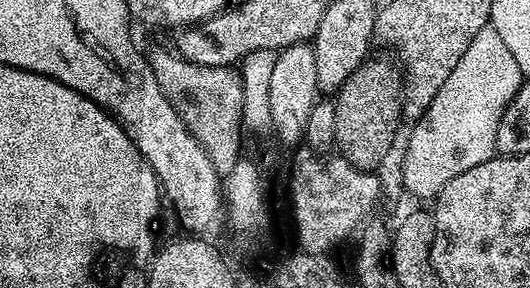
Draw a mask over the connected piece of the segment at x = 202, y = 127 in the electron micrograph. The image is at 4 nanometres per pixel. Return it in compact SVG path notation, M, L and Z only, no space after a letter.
M156 50L149 53L147 59L152 65L154 76L158 84L164 87L164 96L173 100L179 100L178 109L188 131L200 140L205 150L208 151L214 168L222 176L228 176L232 172L237 161L242 158L240 152L240 132L242 133L243 120L243 80L241 71L231 66L199 66L193 62L187 62L179 54L168 50Z

